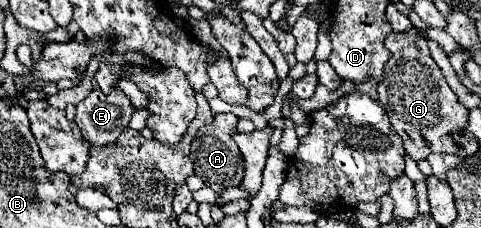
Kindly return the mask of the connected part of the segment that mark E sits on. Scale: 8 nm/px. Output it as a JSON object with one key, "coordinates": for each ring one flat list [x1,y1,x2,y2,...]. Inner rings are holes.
{"coordinates":[[113,87,109,93,93,89,91,95,77,105,75,123,93,145,105,145,119,139,133,111,131,99,121,89]]}

